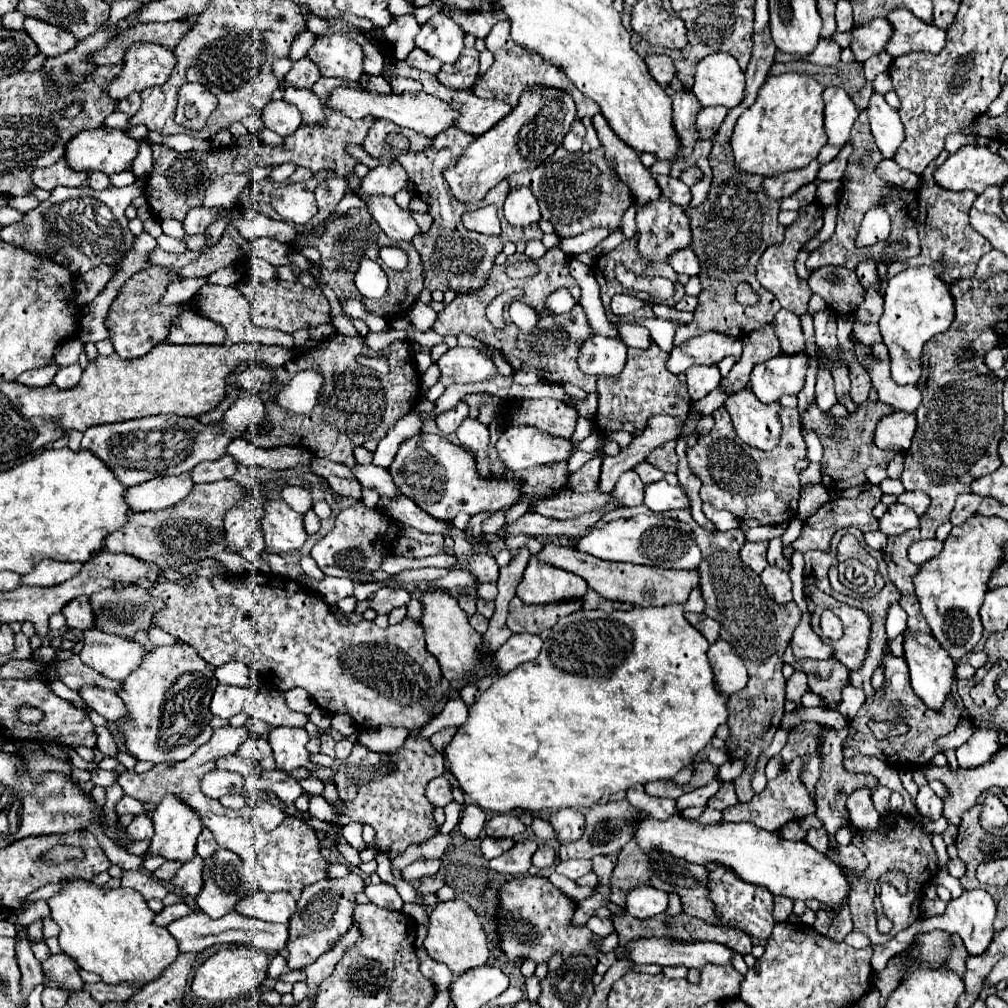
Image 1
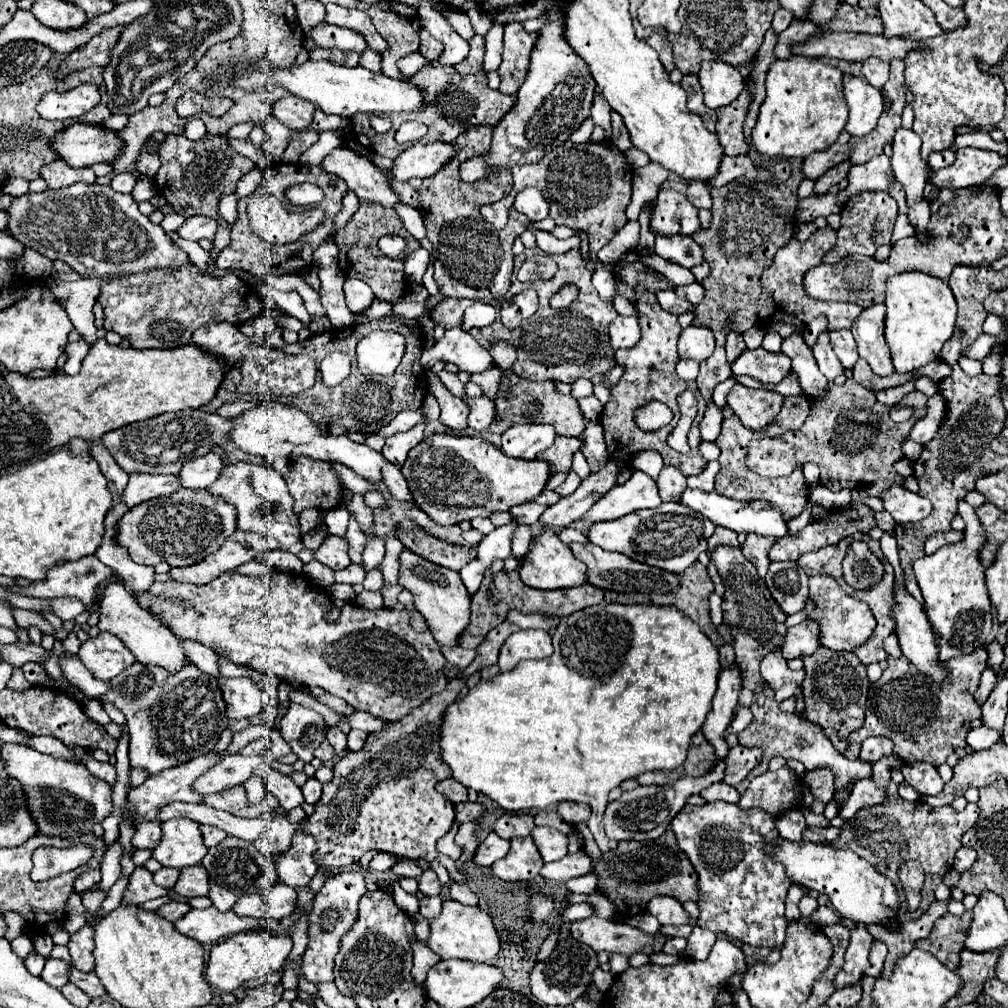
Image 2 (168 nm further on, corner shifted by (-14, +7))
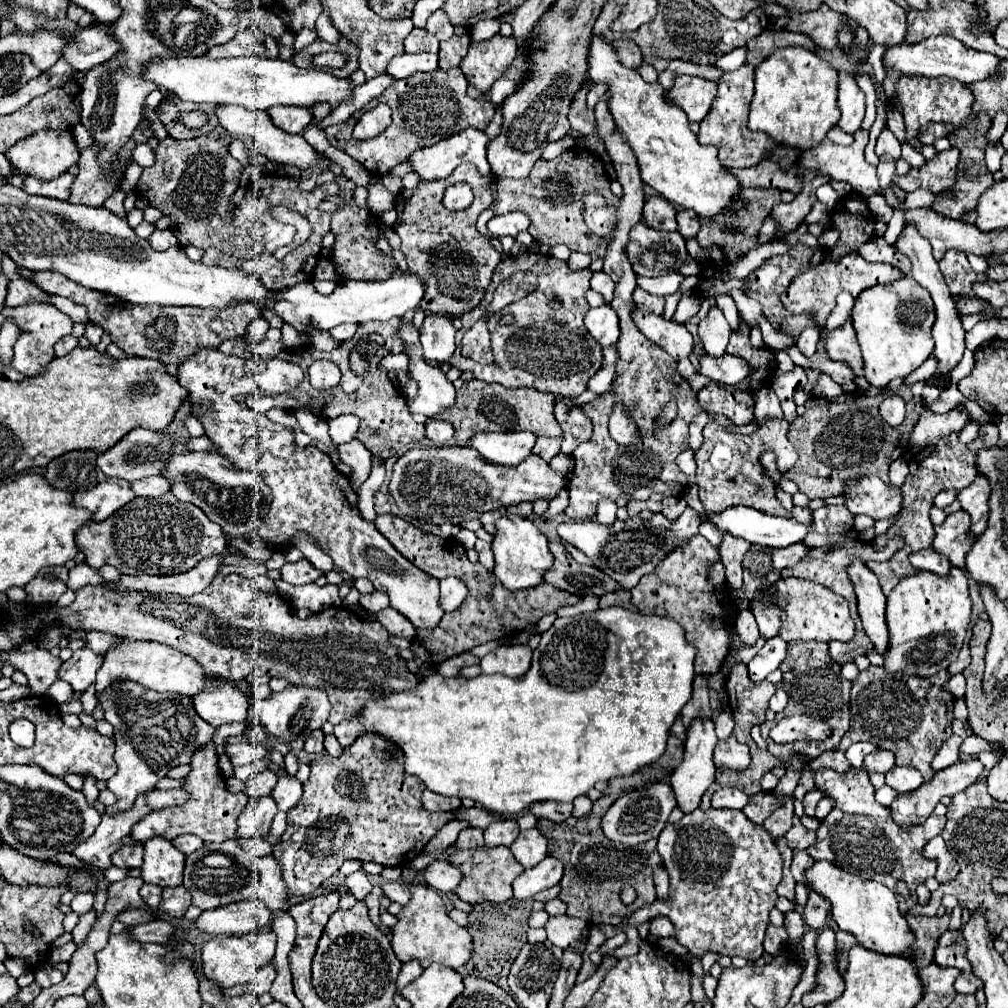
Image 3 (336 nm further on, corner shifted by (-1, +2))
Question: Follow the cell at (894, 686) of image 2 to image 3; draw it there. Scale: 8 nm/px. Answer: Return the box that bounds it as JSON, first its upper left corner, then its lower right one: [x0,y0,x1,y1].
[794,667,954,799]

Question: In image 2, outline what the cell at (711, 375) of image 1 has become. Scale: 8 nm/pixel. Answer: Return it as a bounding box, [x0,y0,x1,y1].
[727,332,745,364]

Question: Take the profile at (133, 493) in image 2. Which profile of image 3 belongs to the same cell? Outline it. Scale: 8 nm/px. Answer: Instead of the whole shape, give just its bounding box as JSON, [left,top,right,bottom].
[44,451,134,521]

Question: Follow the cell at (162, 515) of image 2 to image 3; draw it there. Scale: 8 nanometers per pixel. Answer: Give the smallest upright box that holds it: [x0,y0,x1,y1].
[76,493,226,575]

